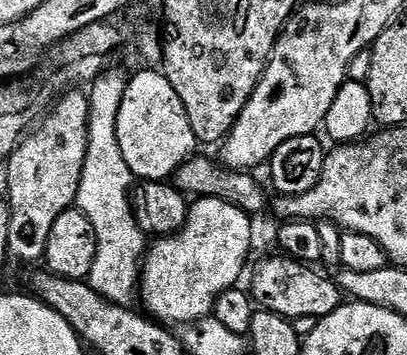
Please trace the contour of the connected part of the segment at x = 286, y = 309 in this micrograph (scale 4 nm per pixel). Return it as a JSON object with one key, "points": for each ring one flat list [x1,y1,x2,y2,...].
{"points":[[276,253,265,259,253,271,251,298,258,308,273,311,290,321,299,317,318,320,329,315,343,302,343,292,332,278,317,272,316,266,291,259,284,253]]}

